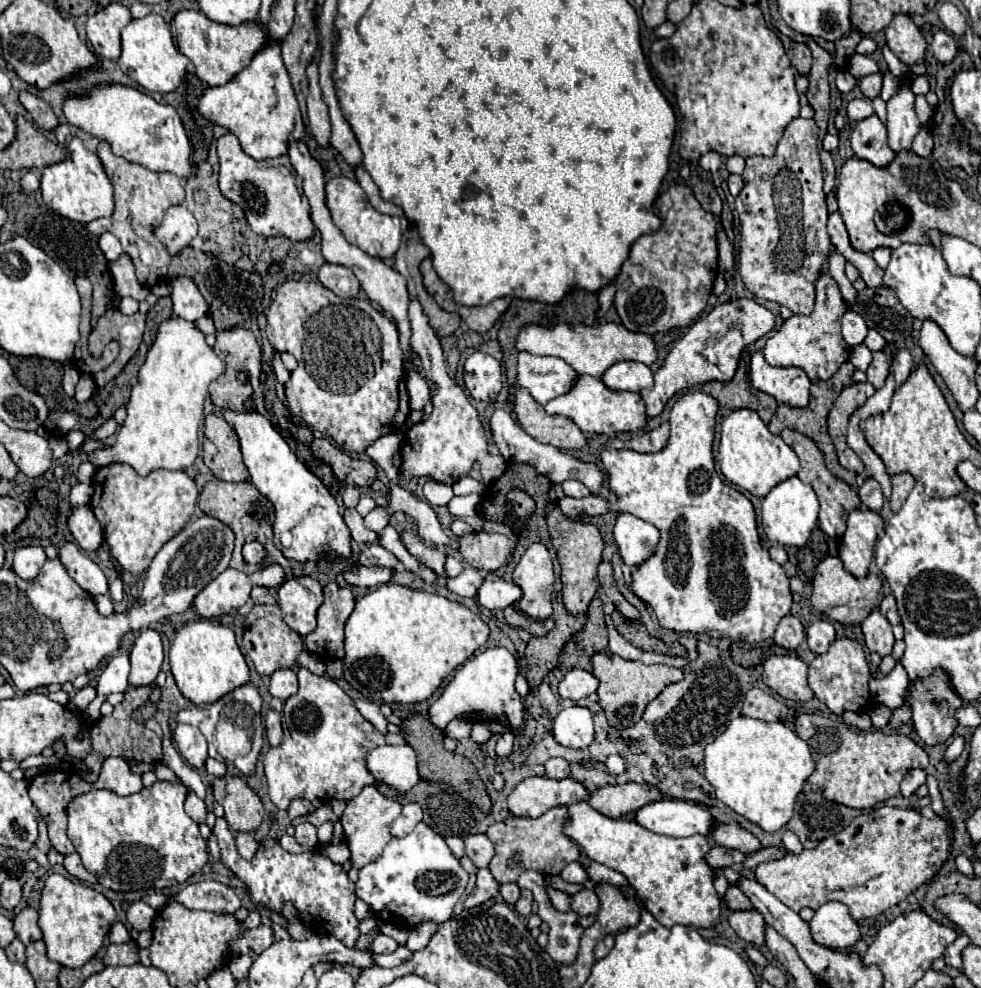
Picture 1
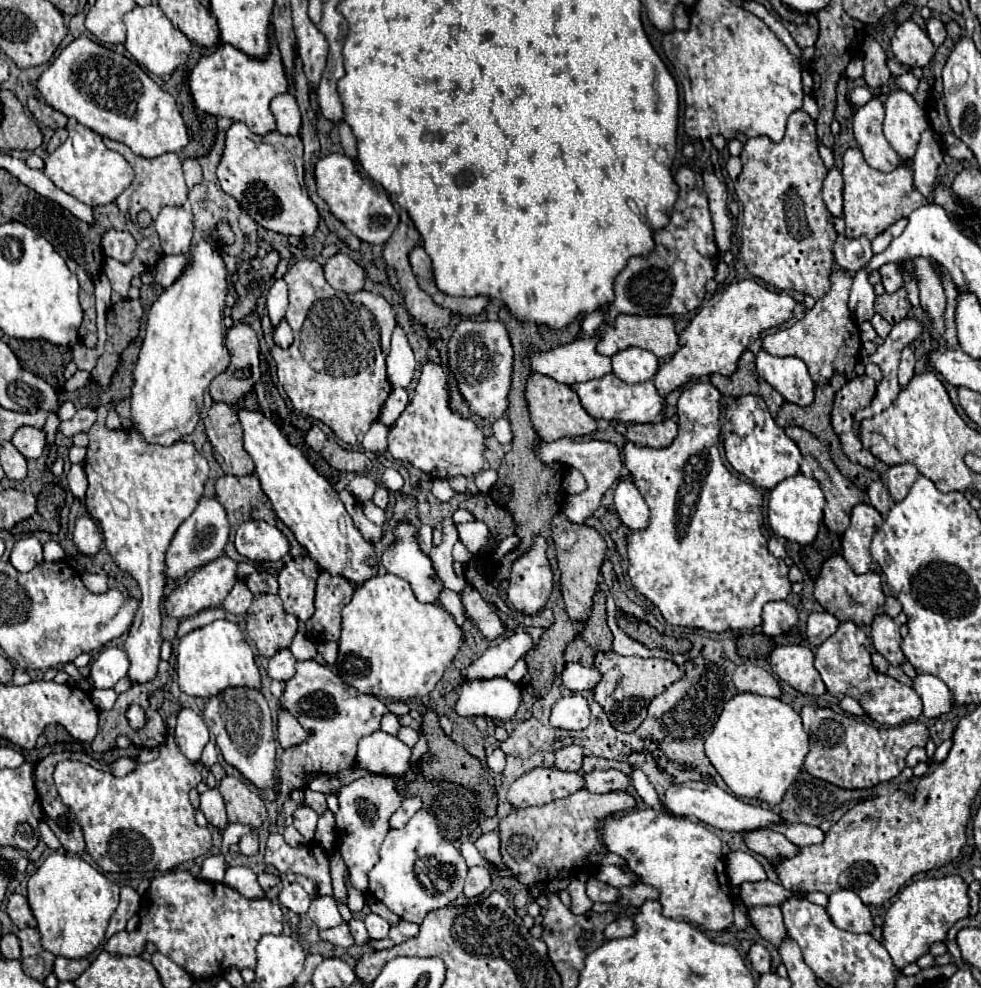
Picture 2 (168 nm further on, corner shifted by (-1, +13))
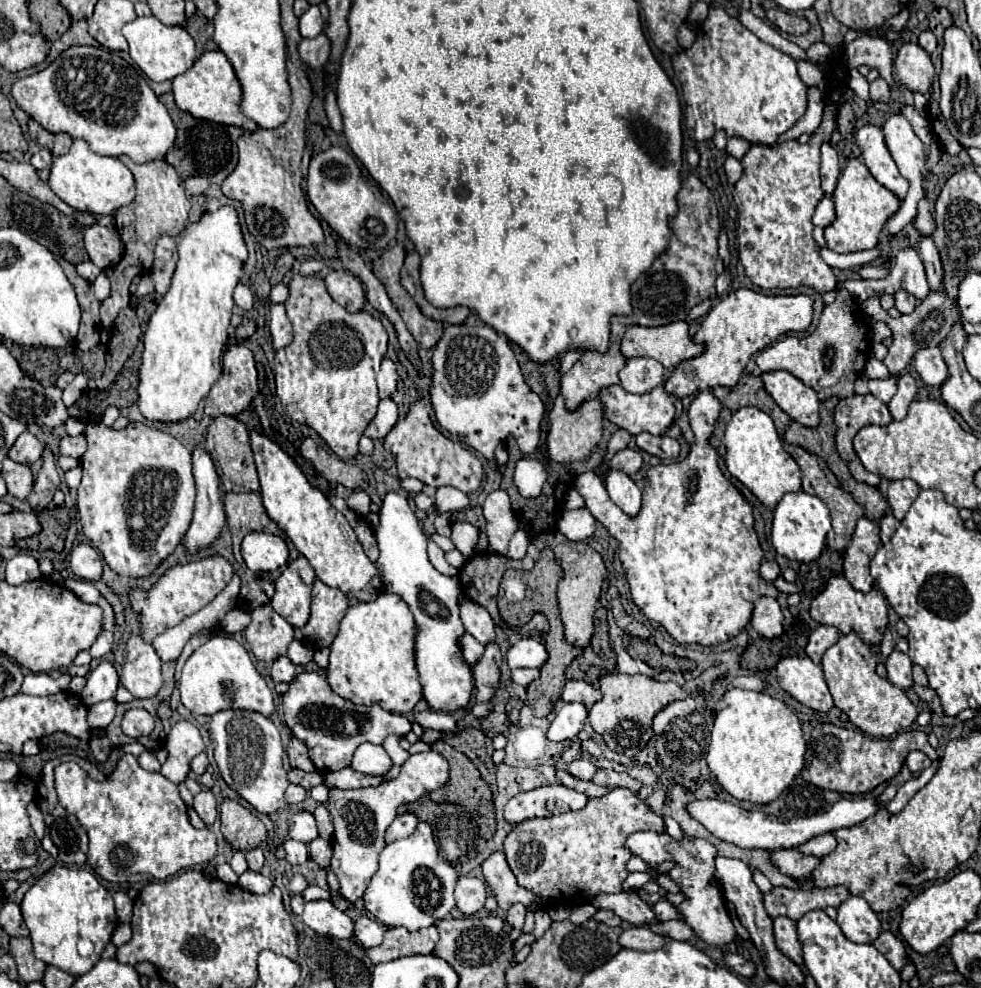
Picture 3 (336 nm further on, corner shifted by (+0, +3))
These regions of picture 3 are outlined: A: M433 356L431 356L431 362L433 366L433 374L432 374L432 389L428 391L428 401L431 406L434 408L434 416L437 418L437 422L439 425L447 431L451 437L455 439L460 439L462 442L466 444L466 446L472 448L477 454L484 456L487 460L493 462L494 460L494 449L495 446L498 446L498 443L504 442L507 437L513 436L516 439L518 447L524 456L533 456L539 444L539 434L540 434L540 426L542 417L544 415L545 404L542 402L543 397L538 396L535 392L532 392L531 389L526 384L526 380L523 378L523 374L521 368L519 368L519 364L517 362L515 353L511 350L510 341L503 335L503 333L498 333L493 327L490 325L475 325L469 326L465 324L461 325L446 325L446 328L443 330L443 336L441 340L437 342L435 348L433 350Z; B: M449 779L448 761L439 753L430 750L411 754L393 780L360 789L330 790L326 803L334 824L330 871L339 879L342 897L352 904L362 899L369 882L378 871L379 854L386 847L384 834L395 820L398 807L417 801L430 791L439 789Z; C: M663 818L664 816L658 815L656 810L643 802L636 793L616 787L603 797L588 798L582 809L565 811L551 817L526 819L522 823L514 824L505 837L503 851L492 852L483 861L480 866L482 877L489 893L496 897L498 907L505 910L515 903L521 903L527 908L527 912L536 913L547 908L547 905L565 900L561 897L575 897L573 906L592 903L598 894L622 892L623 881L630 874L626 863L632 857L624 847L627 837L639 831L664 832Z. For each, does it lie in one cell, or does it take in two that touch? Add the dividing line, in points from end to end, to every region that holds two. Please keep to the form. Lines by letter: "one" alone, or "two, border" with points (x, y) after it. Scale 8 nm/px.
A: one
B: one
C: two, border (503, 851), (506, 863), (516, 881), (521, 886), (532, 890), (547, 904)

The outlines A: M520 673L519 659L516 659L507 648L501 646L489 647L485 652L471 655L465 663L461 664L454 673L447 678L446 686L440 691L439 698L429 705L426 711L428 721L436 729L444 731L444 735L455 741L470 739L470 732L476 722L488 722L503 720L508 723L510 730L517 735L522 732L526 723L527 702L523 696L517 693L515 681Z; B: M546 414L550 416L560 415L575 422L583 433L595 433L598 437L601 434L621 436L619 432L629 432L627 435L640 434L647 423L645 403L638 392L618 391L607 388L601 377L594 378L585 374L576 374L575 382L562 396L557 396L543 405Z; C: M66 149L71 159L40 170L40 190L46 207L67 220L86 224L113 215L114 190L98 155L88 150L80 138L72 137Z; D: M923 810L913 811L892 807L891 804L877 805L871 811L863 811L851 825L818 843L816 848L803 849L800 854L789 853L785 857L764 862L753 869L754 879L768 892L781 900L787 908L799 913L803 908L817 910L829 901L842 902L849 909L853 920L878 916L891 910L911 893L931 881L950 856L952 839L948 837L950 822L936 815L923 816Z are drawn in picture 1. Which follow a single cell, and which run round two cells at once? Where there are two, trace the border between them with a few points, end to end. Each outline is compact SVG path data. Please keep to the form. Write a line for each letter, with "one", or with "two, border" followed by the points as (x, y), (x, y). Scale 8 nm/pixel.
A: two, border (476, 721), (456, 717), (444, 728), (444, 731)
B: one
C: one
D: one

